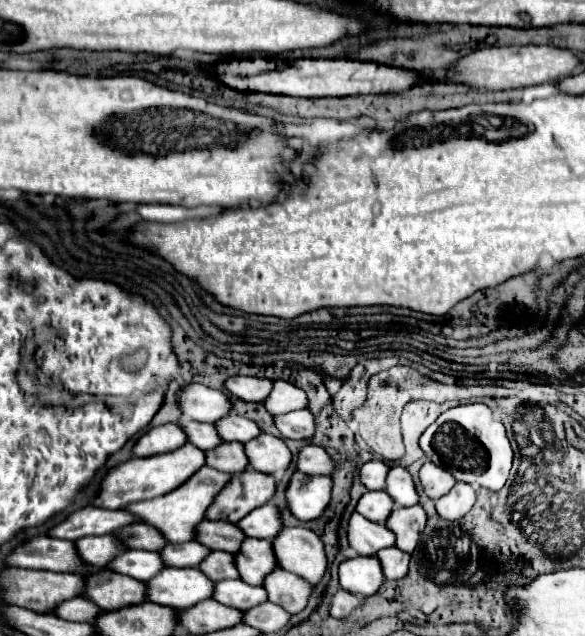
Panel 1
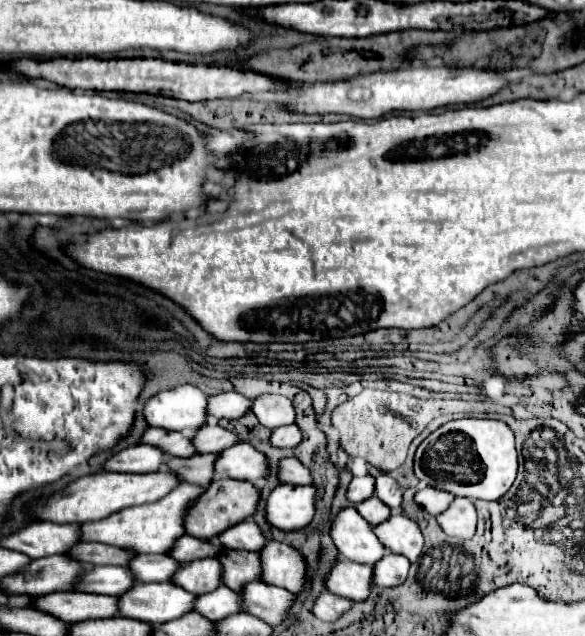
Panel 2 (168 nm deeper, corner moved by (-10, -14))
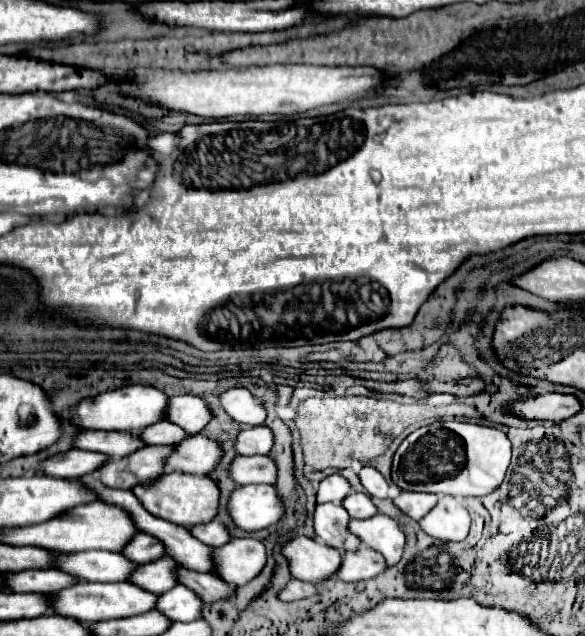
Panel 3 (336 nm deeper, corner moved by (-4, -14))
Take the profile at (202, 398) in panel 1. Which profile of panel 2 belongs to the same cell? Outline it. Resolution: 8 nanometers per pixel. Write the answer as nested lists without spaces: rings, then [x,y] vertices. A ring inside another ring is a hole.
[[[181,385],[155,395],[145,403],[145,417],[151,427],[165,427],[189,435],[213,423],[207,409],[207,395],[195,385]]]

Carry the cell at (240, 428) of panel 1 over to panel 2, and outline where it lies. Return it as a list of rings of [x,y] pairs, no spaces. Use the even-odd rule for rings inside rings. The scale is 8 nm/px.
[[[211,423],[209,427],[203,427],[201,431],[197,431],[193,435],[193,439],[197,439],[197,447],[201,447],[201,453],[221,453],[237,443],[241,443],[241,439],[231,433],[229,429]]]

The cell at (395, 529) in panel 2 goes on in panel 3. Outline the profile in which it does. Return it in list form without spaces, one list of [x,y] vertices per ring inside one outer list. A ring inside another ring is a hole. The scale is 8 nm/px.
[[[373,515],[371,519],[349,519],[349,531],[367,547],[381,553],[387,565],[395,565],[405,547],[405,535],[399,525],[387,515]]]

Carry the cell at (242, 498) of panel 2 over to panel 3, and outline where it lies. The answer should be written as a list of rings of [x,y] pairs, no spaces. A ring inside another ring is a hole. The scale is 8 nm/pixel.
[[[167,473],[151,483],[137,485],[131,489],[135,497],[143,503],[143,507],[165,521],[189,527],[195,523],[211,521],[217,515],[217,503],[219,503],[219,489],[209,477],[195,477],[195,475],[183,475],[183,473]]]

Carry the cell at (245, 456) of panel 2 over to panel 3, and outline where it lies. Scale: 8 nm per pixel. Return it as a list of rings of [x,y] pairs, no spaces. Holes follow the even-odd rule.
[[[197,433],[185,437],[181,443],[175,443],[171,455],[165,459],[165,471],[181,471],[191,475],[207,475],[219,463],[221,449],[219,445]]]

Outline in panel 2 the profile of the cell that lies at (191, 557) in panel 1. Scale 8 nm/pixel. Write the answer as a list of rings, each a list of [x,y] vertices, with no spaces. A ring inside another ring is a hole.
[[[137,555],[137,561],[129,567],[133,575],[139,575],[137,581],[153,583],[153,581],[169,581],[185,563],[173,559],[171,555]]]

